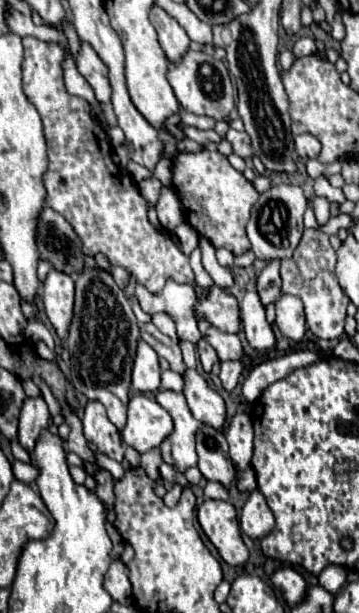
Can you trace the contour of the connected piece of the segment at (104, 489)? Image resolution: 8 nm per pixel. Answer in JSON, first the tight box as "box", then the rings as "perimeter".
{"box":[95,470,115,522],"perimeter":[[[103,470],[95,476],[95,480],[97,480],[99,498],[103,498],[109,504],[109,516],[107,518],[109,518],[109,522],[113,522],[115,520],[115,514],[113,514],[113,478],[107,470]]]}

